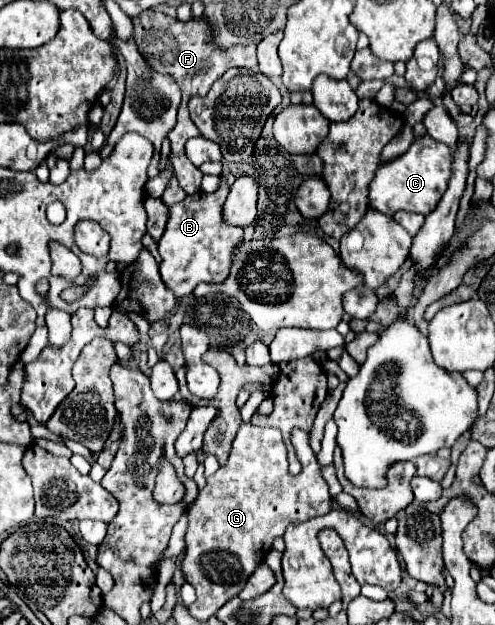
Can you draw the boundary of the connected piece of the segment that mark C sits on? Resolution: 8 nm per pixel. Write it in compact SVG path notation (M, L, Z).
M429 136L415 140L403 156L395 158L389 164L379 166L375 178L369 184L369 204L389 216L395 214L397 210L409 210L427 216L427 212L435 210L435 206L439 204L441 196L449 186L451 160L453 154L449 146L439 144Z

